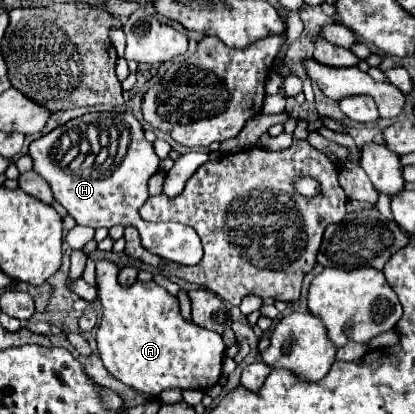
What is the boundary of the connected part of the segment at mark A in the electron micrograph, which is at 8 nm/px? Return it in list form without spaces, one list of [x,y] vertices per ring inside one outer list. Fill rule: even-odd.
[[[109,260],[97,262],[97,290],[103,304],[103,320],[97,328],[97,348],[109,374],[113,374],[123,384],[151,396],[157,396],[159,392],[169,388],[207,390],[215,386],[221,378],[221,366],[225,358],[225,344],[221,334],[205,330],[185,320],[179,312],[177,296],[169,294],[155,282],[137,282],[129,288],[121,288],[117,284],[117,272],[119,268],[113,262]]]

